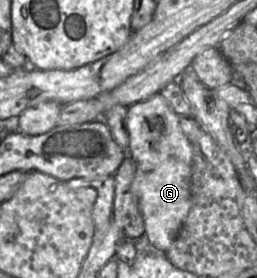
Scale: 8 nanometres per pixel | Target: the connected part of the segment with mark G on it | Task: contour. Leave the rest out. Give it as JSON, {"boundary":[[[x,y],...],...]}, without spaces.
{"boundary":[[[159,93],[135,103],[128,108],[127,124],[129,130],[128,154],[136,165],[132,192],[138,200],[138,207],[145,226],[145,238],[156,250],[166,252],[175,240],[184,223],[191,205],[191,175],[193,147],[179,124],[180,116],[174,112],[168,101]]]}

